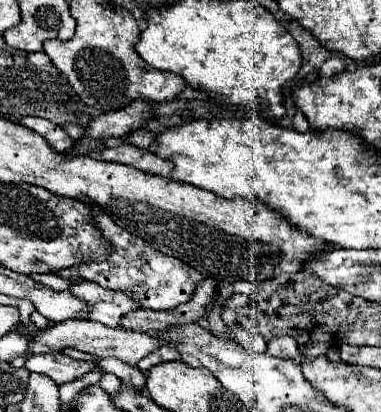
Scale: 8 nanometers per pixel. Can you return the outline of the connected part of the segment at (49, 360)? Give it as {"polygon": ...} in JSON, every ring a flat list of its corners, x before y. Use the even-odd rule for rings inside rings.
{"polygon":[[42,353,36,357,26,359,26,369,32,373,42,373,52,377,58,385,74,381,88,373,92,369,92,363,88,361,76,361,70,359,64,353]]}

